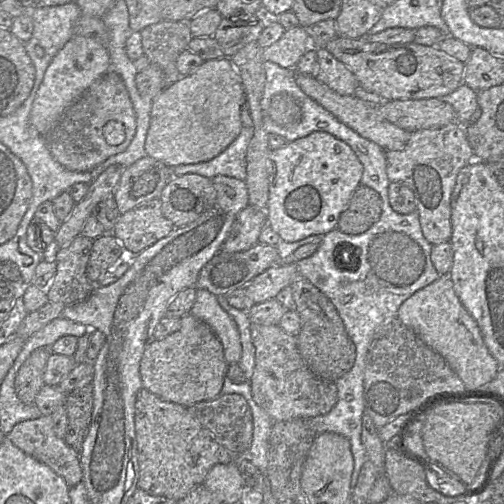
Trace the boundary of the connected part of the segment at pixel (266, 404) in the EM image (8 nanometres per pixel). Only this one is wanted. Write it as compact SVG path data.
M251 323L251 337L255 347L255 368L249 381L252 396L274 421L287 421L296 418L310 419L328 413L337 402L335 381L316 376L306 365L297 347L296 336L287 334L278 325L259 325Z

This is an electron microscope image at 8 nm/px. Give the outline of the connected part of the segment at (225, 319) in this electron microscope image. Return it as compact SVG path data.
M198 289L190 314L213 330L223 346L227 363L239 363L242 354L239 330L220 306L217 296L205 289Z

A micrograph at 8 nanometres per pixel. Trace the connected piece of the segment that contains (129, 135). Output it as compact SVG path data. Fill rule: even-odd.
M110 70L93 83L62 114L56 125L45 136L45 142L52 157L64 168L86 172L91 171L109 157L127 149L136 132L136 116L122 77Z

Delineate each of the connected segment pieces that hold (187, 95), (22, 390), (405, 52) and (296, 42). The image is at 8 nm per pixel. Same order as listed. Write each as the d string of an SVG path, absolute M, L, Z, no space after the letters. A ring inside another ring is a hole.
M221 57L204 63L193 73L182 76L164 88L153 100L151 119L145 141L145 153L169 167L194 164L213 159L239 135L243 124L241 107L244 90L241 77L230 58Z
M48 347L35 350L21 366L15 379L18 398L27 405L34 405L35 399L45 385L43 376L52 351Z
M336 36L324 48L351 70L360 87L386 100L444 97L456 90L464 79L465 63L449 57L437 46L425 46L414 42L372 43L365 38Z
M298 25L287 29L278 41L263 49L263 59L282 68L295 69L310 47L310 30Z

